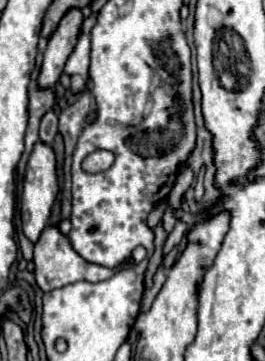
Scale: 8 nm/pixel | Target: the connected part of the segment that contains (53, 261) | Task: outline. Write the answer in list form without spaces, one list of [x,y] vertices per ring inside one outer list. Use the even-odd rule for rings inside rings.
[[[46,227],[44,233],[40,235],[38,243],[34,245],[34,277],[36,277],[36,285],[48,293],[56,287],[64,287],[64,285],[70,285],[70,283],[76,283],[76,281],[90,281],[90,283],[98,283],[98,281],[104,281],[108,279],[114,271],[108,269],[108,267],[102,267],[102,265],[94,265],[94,263],[88,263],[84,261],[70,245],[68,237],[60,233],[58,227]]]

